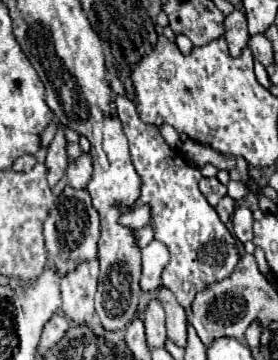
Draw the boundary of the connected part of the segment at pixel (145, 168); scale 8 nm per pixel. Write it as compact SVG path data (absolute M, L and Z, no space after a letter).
M116 97L114 101L124 135L130 143L134 167L142 179L142 193L136 207L144 203L152 207L152 227L156 239L166 243L170 249L170 263L162 273L162 285L176 295L184 309L188 309L198 291L204 291L214 281L226 279L234 271L240 259L236 239L220 221L216 209L198 191L198 181L202 179L200 169L190 165L178 149L172 149L156 125L144 123L128 97Z

